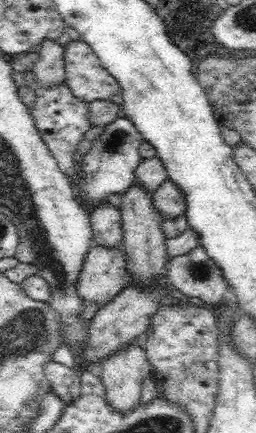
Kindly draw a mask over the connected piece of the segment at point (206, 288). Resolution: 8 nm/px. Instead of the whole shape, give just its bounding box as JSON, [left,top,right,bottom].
[166,245,228,304]

